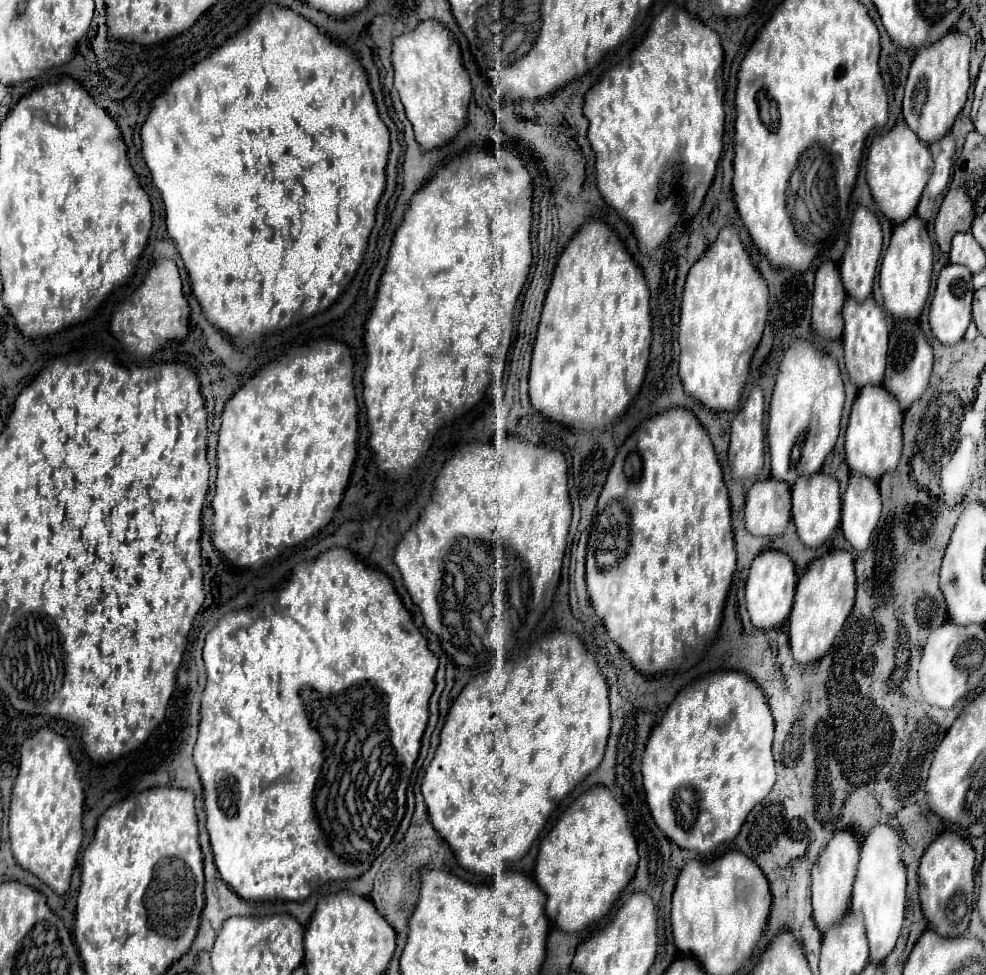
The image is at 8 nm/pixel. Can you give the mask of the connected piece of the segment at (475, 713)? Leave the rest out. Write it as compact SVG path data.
M554 631L552 639L544 637L542 641L538 641L530 651L524 663L516 663L516 665L504 665L500 669L492 669L484 675L474 677L464 689L462 693L454 699L450 713L446 717L446 725L440 733L440 745L436 749L434 759L430 761L426 775L422 779L422 795L424 795L424 803L428 807L428 815L430 815L430 823L434 825L434 829L448 841L450 849L454 851L458 863L474 873L486 873L486 875L500 875L504 871L506 861L518 861L522 859L530 845L534 843L534 839L540 835L540 831L544 829L550 813L556 809L556 805L580 783L584 781L584 777L588 773L592 773L604 757L604 749L606 749L606 741L610 735L610 705L608 705L608 685L604 675L600 673L596 659L586 651L584 643L578 639L578 635L574 633L562 633L562 631Z

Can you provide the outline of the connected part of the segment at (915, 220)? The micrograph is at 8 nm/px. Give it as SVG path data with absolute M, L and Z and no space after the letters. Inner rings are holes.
M912 215L910 221L904 221L902 225L894 227L894 233L892 233L892 239L882 259L882 269L880 269L880 289L884 297L884 307L892 317L896 319L920 317L926 305L926 299L930 295L932 265L934 265L932 241L928 239L928 231L922 219Z

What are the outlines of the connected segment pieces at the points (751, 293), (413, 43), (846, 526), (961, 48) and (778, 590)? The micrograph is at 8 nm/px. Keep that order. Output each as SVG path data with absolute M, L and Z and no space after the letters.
M726 225L716 243L692 265L680 313L680 379L684 391L710 411L738 407L748 381L750 361L768 317L768 285L750 263L736 229Z
M424 21L416 31L394 39L392 47L394 89L406 109L406 117L414 127L416 143L422 151L448 145L466 125L472 83L462 65L460 49L452 33L436 21Z
M852 473L846 493L842 495L842 533L856 551L868 549L868 537L872 539L878 527L882 501L878 485L862 475Z
M952 31L938 43L918 49L910 67L902 105L906 125L918 135L922 143L932 145L934 141L938 141L938 137L950 133L958 113L966 103L968 87L970 87L970 39L966 33Z
M762 551L748 573L748 581L746 581L746 607L750 613L750 619L754 623L754 627L758 629L772 629L782 625L792 609L792 601L794 601L794 593L796 593L796 569L792 559L782 553L782 551Z

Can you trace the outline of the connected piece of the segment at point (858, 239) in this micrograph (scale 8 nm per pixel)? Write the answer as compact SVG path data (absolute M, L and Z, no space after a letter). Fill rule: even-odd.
M858 205L856 211L854 211L854 217L852 217L852 225L850 225L848 247L846 247L842 263L840 263L840 277L842 277L844 289L856 301L864 301L866 297L872 295L872 285L874 285L876 265L878 265L880 253L882 253L882 229L880 229L880 223L878 223L876 215L870 209L866 209L864 205Z

